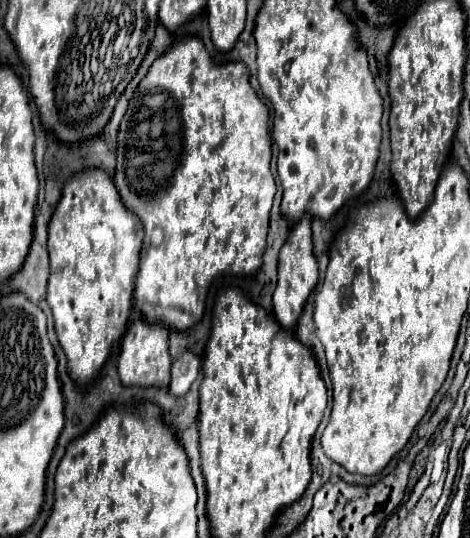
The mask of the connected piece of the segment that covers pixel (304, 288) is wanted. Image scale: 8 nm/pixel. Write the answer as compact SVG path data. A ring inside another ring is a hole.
M309 217L309 219L303 219L301 223L297 223L291 229L289 239L279 253L279 281L277 281L277 289L273 293L273 311L275 311L277 321L285 329L295 329L297 327L297 321L303 313L303 307L305 307L311 291L315 289L317 281L319 281L319 265L317 265L317 259L313 255L311 217Z

